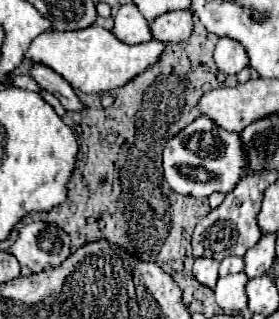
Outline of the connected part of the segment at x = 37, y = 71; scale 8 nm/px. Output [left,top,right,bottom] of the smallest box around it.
[32,63,84,111]

